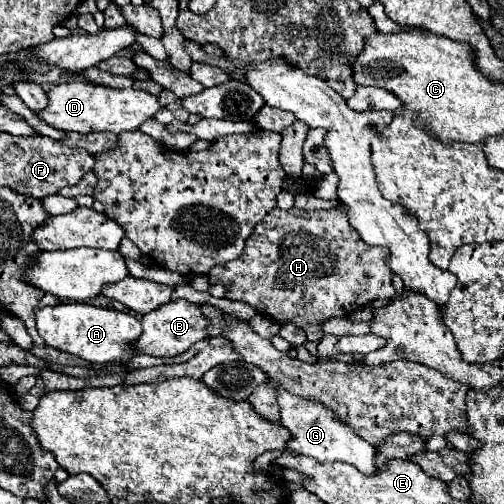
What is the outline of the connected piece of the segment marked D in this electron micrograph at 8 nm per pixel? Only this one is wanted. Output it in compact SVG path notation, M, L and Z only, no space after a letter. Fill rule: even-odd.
M64 82L48 88L46 92L48 104L44 110L36 112L40 120L46 124L64 130L64 132L114 132L120 134L124 130L138 130L142 122L148 118L154 118L154 114L162 108L158 104L158 98L144 92L144 90L108 90L104 86L92 84L92 82Z

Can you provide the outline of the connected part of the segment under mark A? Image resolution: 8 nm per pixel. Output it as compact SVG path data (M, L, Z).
M62 302L58 306L46 306L34 310L36 330L44 338L48 346L54 346L56 350L62 350L72 356L80 356L86 362L106 364L112 360L128 360L136 356L138 352L128 346L128 342L134 342L140 336L140 320L126 312L116 312L110 308L96 308L88 304L78 302Z

